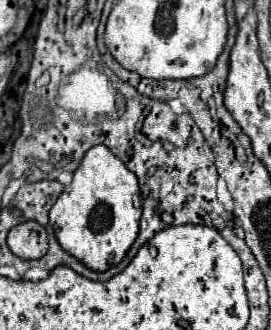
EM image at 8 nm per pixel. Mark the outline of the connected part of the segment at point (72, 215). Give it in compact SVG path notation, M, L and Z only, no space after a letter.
M94 145L74 171L72 183L56 199L50 225L66 253L94 271L106 271L110 265L118 265L132 247L140 217L142 195L136 175L106 145Z

